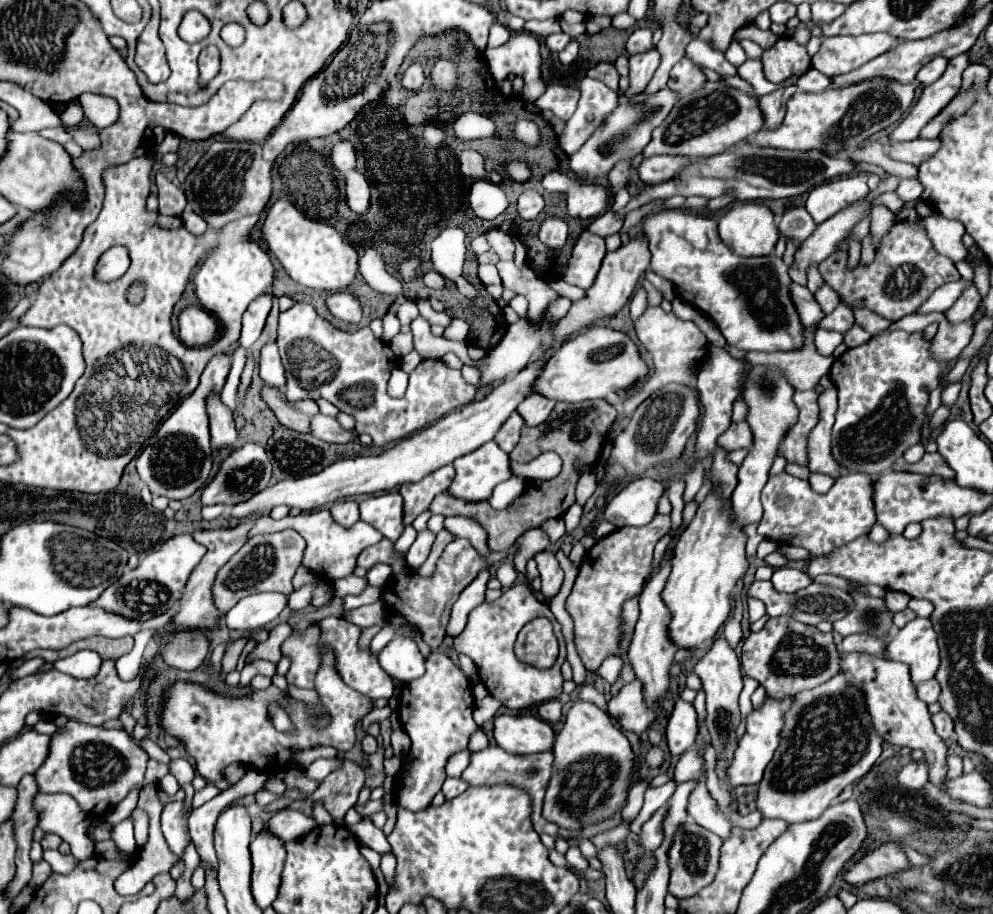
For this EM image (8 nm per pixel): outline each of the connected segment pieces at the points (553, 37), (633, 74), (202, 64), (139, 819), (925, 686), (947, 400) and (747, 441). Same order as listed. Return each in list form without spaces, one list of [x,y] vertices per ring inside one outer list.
[[[564,32],[550,34],[550,36],[546,38],[546,46],[548,46],[552,52],[560,52],[560,50],[564,50],[568,42],[570,42],[570,36],[564,34]]]
[[[656,48],[648,50],[644,54],[630,56],[630,74],[628,74],[630,86],[622,94],[626,98],[630,98],[634,94],[640,94],[648,86],[648,82],[654,76],[656,68],[658,68],[658,52],[656,52]]]
[[[209,45],[200,52],[198,57],[198,66],[200,69],[200,78],[202,82],[210,82],[210,78],[214,78],[214,74],[218,74],[218,48]]]
[[[134,808],[134,812],[130,814],[132,822],[134,822],[134,834],[136,834],[136,844],[144,846],[146,838],[148,838],[148,814],[140,808]]]
[[[934,678],[928,680],[928,682],[920,682],[916,688],[918,688],[918,696],[920,696],[926,704],[936,702],[938,696],[940,696],[940,686],[938,686],[938,682],[936,682]]]
[[[960,382],[950,384],[950,386],[944,390],[944,394],[942,394],[942,404],[952,406],[952,404],[956,402],[956,398],[958,398],[958,392],[960,392]]]
[[[746,422],[730,424],[730,428],[724,434],[720,434],[716,446],[722,450],[740,450],[740,448],[748,450],[752,446],[750,426],[746,426]]]

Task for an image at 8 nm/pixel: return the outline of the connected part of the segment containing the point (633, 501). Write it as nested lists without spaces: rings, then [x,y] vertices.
[[[636,478],[616,492],[602,518],[612,522],[616,528],[646,526],[656,516],[658,500],[664,494],[664,488],[666,486],[654,478]]]

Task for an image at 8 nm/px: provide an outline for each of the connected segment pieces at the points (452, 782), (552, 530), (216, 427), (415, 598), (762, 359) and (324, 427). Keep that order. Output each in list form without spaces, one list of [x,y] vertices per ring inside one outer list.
[[[446,778],[444,786],[442,786],[442,792],[448,800],[448,798],[454,798],[454,796],[460,796],[466,788],[468,788],[468,782],[464,782],[462,778]]]
[[[556,518],[554,522],[546,522],[546,526],[544,526],[542,530],[548,532],[548,536],[550,536],[552,542],[556,542],[556,540],[560,540],[562,534],[564,534],[564,520],[562,520],[562,518]]]
[[[220,392],[208,396],[206,412],[208,412],[208,420],[210,420],[212,446],[214,448],[234,446],[238,432],[236,432],[236,426],[234,426],[232,410],[220,400]]]
[[[460,538],[456,542],[450,542],[444,548],[432,576],[424,578],[414,568],[404,568],[402,572],[390,576],[390,580],[386,582],[386,586],[382,590],[382,600],[390,610],[396,610],[404,620],[414,624],[420,630],[422,640],[432,650],[436,650],[446,638],[446,624],[448,624],[448,616],[450,616],[450,606],[460,596],[460,592],[468,586],[468,582],[472,582],[476,578],[478,570],[482,570],[488,562],[494,564],[494,562],[502,560],[504,554],[508,556],[510,552],[512,552],[512,548],[508,552],[494,552],[486,560],[480,554],[476,554],[476,550],[472,548],[472,544],[466,538]]]
[[[804,326],[804,344],[790,352],[746,352],[744,360],[748,364],[772,364],[784,370],[796,390],[816,388],[818,380],[830,372],[834,362],[832,356],[820,356],[814,346],[814,328]]]
[[[316,414],[310,420],[310,434],[316,436],[316,438],[322,438],[324,442],[332,442],[332,444],[350,442],[352,436],[354,436],[354,432],[344,430],[336,422],[336,418],[330,418],[330,416],[324,416],[324,414]]]

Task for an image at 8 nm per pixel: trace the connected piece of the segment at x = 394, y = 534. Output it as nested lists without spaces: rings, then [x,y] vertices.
[[[388,492],[360,502],[360,520],[372,524],[388,540],[396,542],[404,530],[402,526],[402,496]]]

